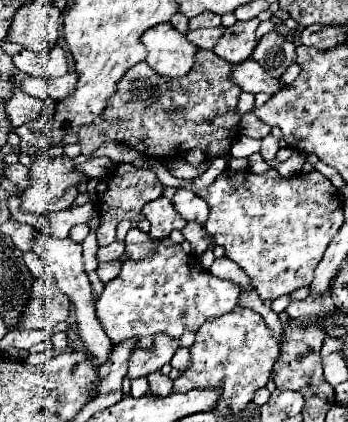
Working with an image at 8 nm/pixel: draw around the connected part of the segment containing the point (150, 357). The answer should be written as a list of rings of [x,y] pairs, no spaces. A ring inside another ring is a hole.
[[[155,337],[155,345],[151,349],[135,349],[129,359],[129,377],[147,377],[153,371],[159,371],[165,363],[171,361],[175,351],[181,347],[179,339],[173,337]]]

